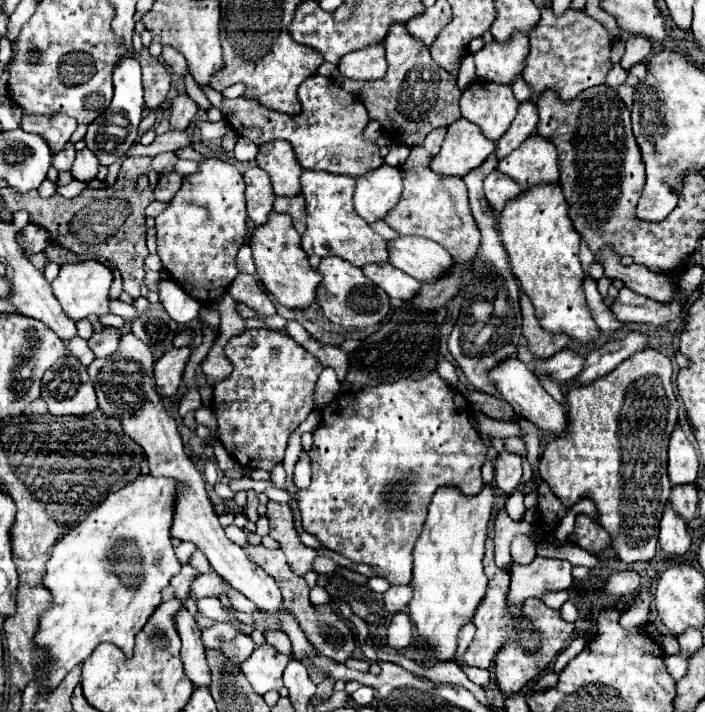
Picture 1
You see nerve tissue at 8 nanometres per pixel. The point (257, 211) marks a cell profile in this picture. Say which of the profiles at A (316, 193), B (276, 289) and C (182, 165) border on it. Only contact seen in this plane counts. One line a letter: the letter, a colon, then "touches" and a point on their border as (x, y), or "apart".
A: apart
B: touches (265, 220)
C: apart

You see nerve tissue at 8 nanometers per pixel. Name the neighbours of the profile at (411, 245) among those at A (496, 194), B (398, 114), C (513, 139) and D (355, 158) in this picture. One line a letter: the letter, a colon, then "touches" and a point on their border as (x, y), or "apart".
A: apart
B: apart
C: apart
D: apart

